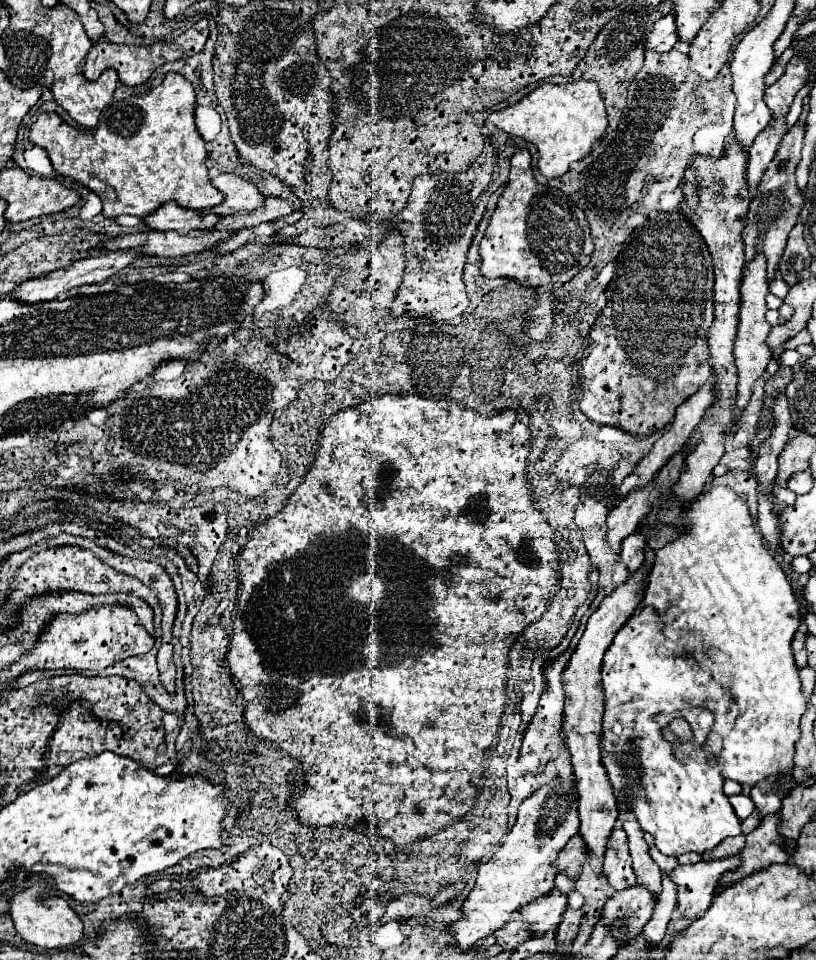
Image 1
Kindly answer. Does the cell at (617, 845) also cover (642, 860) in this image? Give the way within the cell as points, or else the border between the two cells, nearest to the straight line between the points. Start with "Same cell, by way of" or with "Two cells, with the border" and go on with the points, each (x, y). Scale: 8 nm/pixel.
Two cells, with the border (618, 823), (627, 834), (628, 850), (631, 852), (632, 868), (636, 875), (636, 884)

